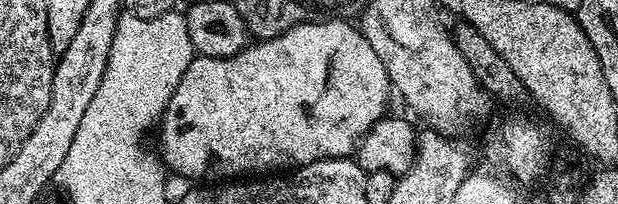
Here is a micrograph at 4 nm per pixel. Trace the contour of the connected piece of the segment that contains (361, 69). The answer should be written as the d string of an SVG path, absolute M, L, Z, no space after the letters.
M327 18L316 20L309 24L297 24L271 40L258 40L246 46L234 56L206 57L195 55L194 61L184 70L172 98L168 102L166 111L162 114L160 129L162 128L162 152L164 164L171 173L183 172L186 176L206 176L210 171L219 172L222 178L238 178L243 174L262 174L267 170L293 170L303 164L310 164L314 160L340 160L355 155L356 149L363 136L378 120L387 115L386 103L392 97L390 75L386 72L384 62L368 46L361 31L354 28L353 23L342 18Z

